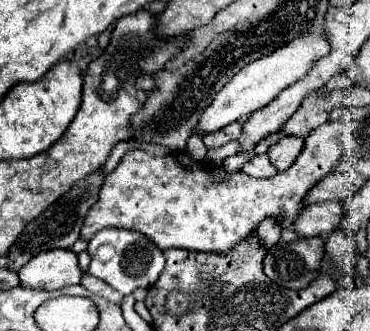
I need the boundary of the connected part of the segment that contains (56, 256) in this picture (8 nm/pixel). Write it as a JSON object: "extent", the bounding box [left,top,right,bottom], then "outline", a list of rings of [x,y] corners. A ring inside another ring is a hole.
{"extent":[20,249,82,291],"outline":[[[68,249],[44,251],[32,257],[20,271],[20,285],[36,291],[56,291],[82,279],[78,257]]]}

